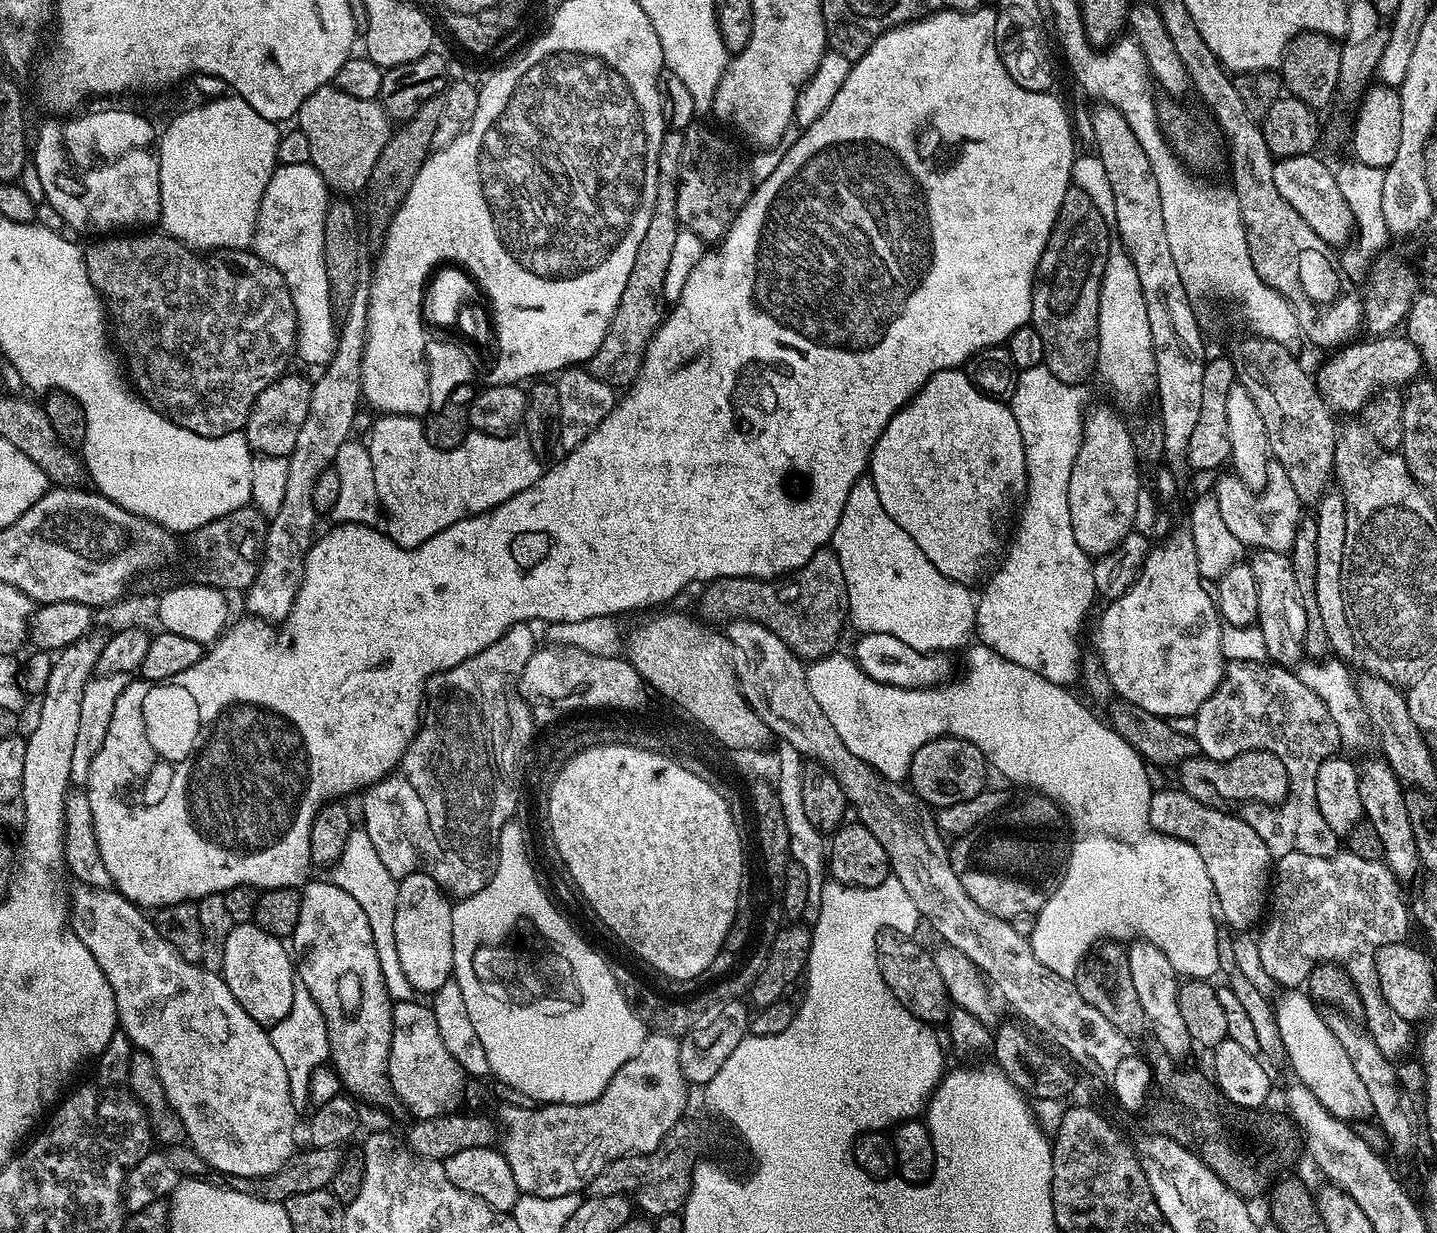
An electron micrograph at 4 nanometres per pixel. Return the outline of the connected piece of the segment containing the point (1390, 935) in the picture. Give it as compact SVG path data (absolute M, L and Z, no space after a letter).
M1338 850L1333 856L1315 856L1291 852L1279 857L1274 864L1274 887L1270 892L1270 915L1264 933L1258 936L1261 966L1277 985L1292 990L1307 981L1312 965L1339 964L1350 974L1364 1007L1363 1023L1378 1042L1378 1050L1390 1058L1397 1058L1412 1040L1413 1025L1403 1020L1382 998L1376 973L1376 949L1381 944L1398 944L1405 939L1410 925L1410 908L1400 897L1397 877L1380 860L1367 860L1351 850Z

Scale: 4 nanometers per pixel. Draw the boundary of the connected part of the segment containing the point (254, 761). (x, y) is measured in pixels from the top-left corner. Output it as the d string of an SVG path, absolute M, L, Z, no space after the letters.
M981 6L981 7L979 7L979 8L976 8L976 9L974 9L974 11L973 11L973 12L949 12L949 11L947 11L947 10L941 10L941 11L938 11L938 12L933 12L933 13L932 13L932 15L930 15L930 16L924 16L924 17L922 17L922 19L920 19L920 20L912 20L912 21L910 21L910 23L909 23L909 24L899 24L899 25L898 25L898 27L896 27L896 28L891 28L891 30L889 30L889 32L884 32L884 33L882 33L882 35L881 35L881 36L879 36L879 38L877 38L877 40L875 40L875 42L873 42L873 43L872 43L872 45L871 45L871 46L870 46L870 50L866 50L866 54L862 54L862 58L858 58L858 59L857 59L857 60L855 60L855 61L854 61L854 63L853 63L853 64L852 64L852 65L851 65L851 68L850 68L850 70L849 70L849 73L848 73L848 75L846 75L846 80L845 80L845 81L844 81L844 82L843 82L843 84L842 84L842 88L841 88L841 89L840 89L840 90L838 90L838 94L836 94L836 95L834 95L834 100L833 100L833 101L832 101L832 102L830 102L830 106L828 106L828 107L826 107L826 110L824 110L824 111L822 111L822 116L821 116L821 117L820 117L820 118L818 118L818 120L817 120L817 121L816 121L816 122L814 122L814 123L813 123L813 124L812 124L812 125L810 125L810 126L808 126L808 127L805 127L805 128L804 128L804 129L803 129L803 131L801 131L801 132L800 132L800 133L799 133L799 135L797 135L797 138L796 138L796 141L795 141L795 142L794 142L794 143L792 143L792 144L790 144L790 145L787 145L787 147L785 147L785 148L784 148L784 149L783 149L783 154L784 154L784 157L783 157L783 158L782 158L782 162L778 162L778 167L776 167L776 168L775 168L775 170L774 170L774 174L770 174L770 178L766 178L766 179L765 179L765 180L760 180L760 181L759 181L759 183L757 183L757 184L756 184L756 185L755 185L755 187L753 187L753 190L752 190L752 196L751 196L751 198L750 198L750 199L749 199L749 200L747 200L747 201L746 201L746 202L745 202L745 204L744 204L744 208L743 208L743 210L741 210L741 212L739 212L739 214L737 214L737 216L736 216L736 217L735 217L735 218L734 218L734 222L733 222L733 223L732 223L732 225L731 225L731 226L730 226L730 230L729 230L729 231L728 231L728 233L727 233L727 234L726 234L726 235L725 235L725 236L724 236L724 239L723 239L723 241L722 241L722 243L721 243L721 244L720 244L720 245L719 245L719 248L720 248L720 247L721 247L721 248L720 248L720 253L718 253L718 254L717 254L717 256L712 256L712 254L706 254L706 255L704 255L704 256L703 256L703 257L702 257L702 259L700 259L700 265L699 265L699 266L697 266L697 267L696 267L696 269L695 269L695 270L694 270L694 274L692 274L692 275L691 275L691 276L690 276L690 278L689 278L689 279L688 279L688 281L687 281L687 282L686 282L686 286L684 286L684 287L683 287L683 292L682 292L682 294L681 294L681 295L680 295L680 297L679 297L679 299L677 299L677 300L676 300L676 301L675 301L675 302L674 302L674 303L673 303L673 304L672 304L672 305L671 305L671 308L670 308L670 311L669 311L669 312L668 312L668 313L667 313L667 315L665 315L665 317L664 317L664 319L663 319L663 321L662 321L662 323L661 323L661 325L660 325L660 329L659 329L659 330L658 330L658 331L657 331L657 332L656 332L656 337L655 337L655 338L653 338L653 339L652 339L652 341L651 341L651 342L650 342L650 346L649 346L649 347L648 347L648 349L647 349L647 350L646 350L646 358L645 358L645 359L644 359L644 361L643 361L643 362L642 362L642 370L641 370L641 371L640 371L640 373L639 373L639 374L638 374L638 378L637 378L637 379L636 379L636 381L635 381L635 382L634 382L634 383L633 383L633 384L632 384L632 386L631 386L631 388L629 388L629 389L627 389L627 391L625 391L625 392L624 392L624 393L623 393L623 395L621 395L621 396L620 396L620 397L619 397L619 400L618 400L618 402L617 402L617 403L615 403L615 404L614 404L614 406L613 406L613 409L612 409L612 410L610 410L610 412L609 412L609 413L608 413L608 414L606 414L606 418L602 418L602 422L601 422L601 423L600 423L600 425L599 425L599 426L598 426L598 430L594 430L594 434L590 434L590 438L586 438L586 442L582 442L582 443L581 443L581 444L580 444L580 445L579 445L579 446L578 446L578 447L576 447L576 448L574 448L574 449L571 449L571 451L569 451L569 452L568 452L568 453L567 453L567 455L565 455L565 456L568 456L568 457L566 457L566 458L565 458L565 460L564 460L564 461L562 461L562 462L561 462L561 464L556 464L556 465L554 465L554 466L553 466L553 468L552 468L552 469L550 469L550 470L549 470L549 472L548 472L548 469L547 469L547 471L545 471L545 472L544 472L544 473L543 473L543 474L542 474L542 475L541 475L541 476L540 476L540 477L539 477L539 478L538 478L538 482L537 482L537 483L536 483L536 484L535 484L535 485L534 485L534 486L530 486L530 487L529 487L529 488L527 488L527 489L526 489L526 490L522 490L522 491L521 491L521 492L519 492L519 493L518 493L518 494L514 494L514 498L510 498L510 499L509 499L509 500L507 500L507 501L506 501L506 502L502 502L502 503L501 503L501 504L499 504L499 506L498 506L498 507L496 507L496 508L491 508L491 510L489 510L489 511L488 511L488 512L480 512L480 513L479 513L479 514L478 514L478 515L477 515L477 516L471 516L471 517L470 517L470 518L466 518L466 519L465 519L465 520L459 520L459 521L458 521L458 522L454 522L454 526L450 526L450 527L449 527L449 528L447 528L447 529L446 529L446 530L442 530L442 531L441 531L441 532L439 532L439 533L438 533L438 534L434 534L434 538L430 538L430 539L429 539L429 540L427 540L427 541L426 541L426 542L422 542L422 543L421 543L421 544L420 544L420 546L419 546L419 548L403 548L403 547L402 547L402 546L398 546L398 545L397 545L397 544L395 544L395 543L394 543L394 541L393 541L393 540L392 540L392 537L391 537L391 536L389 536L389 535L387 535L387 534L385 534L385 533L384 533L384 532L383 532L383 531L381 531L381 529L380 529L380 532L381 532L381 533L380 533L380 532L379 532L379 530L378 530L378 529L379 529L379 527L376 527L376 526L367 526L367 525L357 525L357 524L342 524L342 525L337 525L337 526L332 526L332 527L330 527L330 528L332 528L332 529L330 529L330 530L329 530L329 532L328 532L328 533L326 533L326 534L325 534L325 536L324 536L324 537L322 537L322 535L321 535L321 536L320 536L320 537L319 537L319 539L317 539L317 540L316 540L316 541L315 541L315 543L313 543L313 545L312 545L312 548L311 548L311 549L310 549L310 550L309 550L309 554L308 554L308 557L307 557L307 558L306 558L306 560L305 560L305 576L304 576L304 578L303 578L303 580L302 580L302 584L301 584L301 588L300 588L300 590L299 590L299 592L298 592L298 594L297 594L297 600L296 600L296 602L295 602L295 604L294 604L294 606L293 606L293 610L292 610L292 613L291 613L291 615L289 615L289 617L287 617L287 619L285 619L285 620L284 620L284 621L283 621L283 623L282 623L282 625L281 625L281 626L280 626L280 627L279 627L279 630L280 630L280 629L281 629L281 630L280 630L280 632L274 632L274 631L273 631L273 630L275 630L275 629L274 629L274 628L273 628L273 627L272 627L272 626L271 626L271 625L270 625L270 624L269 624L269 623L267 623L267 622L265 622L265 621L262 621L262 620L259 620L259 619L255 619L255 618L245 618L245 619L246 619L246 620L244 620L244 621L242 621L242 622L241 622L241 624L236 624L236 625L234 625L234 624L235 624L235 623L233 623L233 624L232 624L232 625L231 625L231 627L229 627L229 628L228 628L228 629L227 629L227 631L225 631L225 632L224 632L224 633L223 633L223 635L221 635L221 636L220 636L220 638L219 638L219 639L218 639L218 640L216 640L216 641L215 641L215 643L213 643L213 644L212 644L212 645L211 645L211 647L209 647L209 648L208 648L208 649L207 649L207 651L205 651L205 653L204 653L204 657L203 657L203 659L201 659L201 660L200 660L200 661L199 661L199 663L197 663L197 664L196 664L196 665L194 665L194 666L193 666L193 668L191 668L191 669L190 669L190 670L186 670L186 671L185 671L185 672L183 672L183 673L182 673L182 674L178 674L178 675L177 675L177 676L176 676L176 679L175 679L175 682L153 682L153 681L151 681L151 680L146 680L146 679L143 679L143 678L136 678L136 679L133 679L133 680L132 680L132 681L131 681L131 682L130 682L130 683L129 683L129 684L128 684L128 685L127 685L127 686L126 686L126 690L122 690L122 698L118 698L118 702L114 702L114 718L110 718L110 730L106 730L106 742L102 742L102 750L98 750L98 754L97 754L97 755L96 755L96 757L95 757L95 758L94 758L94 762L93 762L93 763L92 763L92 765L91 765L91 766L90 766L90 774L89 774L89 775L88 775L88 783L87 783L87 785L86 785L86 791L87 791L87 793L88 793L88 801L89 801L89 802L90 802L90 814L94 814L94 834L95 834L95 835L96 835L96 837L97 837L97 838L98 838L98 848L99 848L99 850L100 850L100 853L101 853L101 854L102 854L102 862L106 862L106 870L110 870L110 878L111 878L111 879L112 879L112 882L113 882L113 885L114 885L114 888L115 888L115 891L117 891L117 892L119 892L119 893L120 893L120 895L122 895L122 896L124 896L124 897L126 897L126 898L127 898L127 900L131 900L131 901L132 901L132 903L133 903L133 904L135 904L135 905L137 905L137 906L139 906L139 907L140 907L140 908L141 908L141 909L144 909L144 910L149 910L149 909L148 909L148 908L152 908L152 909L151 909L151 910L159 910L159 909L161 909L161 908L168 908L168 907L169 907L169 906L170 906L170 905L172 905L172 904L177 904L177 903L178 903L178 902L186 902L186 901L187 901L187 900L190 900L190 901L193 901L193 902L198 902L198 901L199 901L199 900L201 900L201 898L202 898L202 897L204 897L204 896L214 896L214 895L217 895L217 894L222 894L222 893L223 893L223 892L225 892L225 891L226 891L226 890L230 890L230 889L231 889L231 888L233 888L233 887L234 887L234 886L238 886L238 885L239 885L239 884L249 884L249 885L250 885L250 886L254 886L254 887L255 887L255 888L259 888L259 889L261 889L261 890L267 890L267 889L269 889L269 888L290 888L290 887L293 887L293 886L296 886L296 885L299 885L299 884L300 884L300 883L301 883L301 881L303 881L303 880L304 880L304 879L305 879L305 876L304 876L304 871L306 871L306 870L307 870L307 868L310 868L310 865L311 865L311 864L312 864L312 855L311 855L311 854L310 854L310 826L311 826L311 825L312 825L312 823L313 823L313 822L314 822L314 818L315 818L315 817L316 817L316 810L317 810L317 809L318 809L318 808L320 808L320 807L321 807L321 805L323 805L323 804L324 804L324 803L327 803L327 802L328 802L328 801L329 801L329 798L344 798L344 797L345 797L345 796L346 796L346 795L348 795L348 793L359 793L359 792L360 792L360 791L361 791L361 790L364 790L364 789L367 789L367 788L368 788L368 787L369 787L369 786L371 786L371 785L373 785L373 784L376 784L376 783L377 783L377 782L379 782L379 780L382 780L382 779L384 779L384 777L385 777L385 776L387 776L387 775L388 775L388 773L390 773L390 772L392 772L392 771L393 771L393 770L395 770L395 768L397 768L397 767L398 767L398 765L399 765L399 764L400 764L400 759L401 759L401 758L402 758L402 754L403 754L403 753L404 753L404 751L405 751L405 750L406 750L406 749L408 749L408 747L409 747L409 746L410 746L410 742L411 742L411 741L412 741L412 740L413 740L413 739L414 739L414 737L415 737L415 736L416 736L416 734L417 734L417 732L419 732L419 730L420 730L420 726L421 726L421 723L422 723L422 705L423 705L423 702L424 702L424 683L426 683L426 682L427 682L427 681L428 681L428 677L430 677L430 676L433 676L433 674L434 674L434 673L435 673L435 672L445 672L445 671L446 671L446 670L450 670L450 669L451 669L451 668L453 668L453 667L454 667L454 666L458 666L458 665L459 665L459 664L461 664L461 663L462 663L462 662L466 662L466 658L470 658L470 657L471 657L471 656L473 656L473 655L474 655L474 654L478 654L478 653L479 653L479 652L481 652L481 651L482 651L482 650L486 650L486 646L490 646L490 645L491 645L491 644L493 644L493 643L494 643L494 642L498 642L498 638L502 638L502 634L506 634L506 630L510 630L510 626L514 626L514 625L515 625L515 624L528 624L528 623L529 623L529 622L533 622L533 621L532 621L532 620L548 620L548 621L547 621L547 623L548 623L548 624L549 624L549 625L553 625L553 624L569 624L569 623L570 623L570 622L586 622L586 618L602 618L602 617L603 617L603 616L611 616L611 617L613 617L613 618L616 618L616 617L619 617L619 615L618 615L618 614L619 614L619 612L628 612L628 611L630 611L630 610L631 610L631 608L652 608L652 607L653 607L653 608L652 608L652 609L655 609L655 608L656 608L656 607L657 607L657 606L664 606L664 605L667 605L667 604L668 604L668 603L669 603L669 602L672 602L672 601L673 601L673 600L674 600L674 599L675 599L675 597L676 597L676 596L677 596L677 595L679 595L679 594L680 594L680 593L683 593L683 592L684 592L684 591L685 591L685 590L688 590L688 587L690 587L690 586L691 586L691 584L692 584L692 583L694 583L694 582L695 582L695 580L704 580L704 581L703 581L703 582L711 582L711 581L714 581L714 580L720 580L720 579L722 579L722 578L723 578L723 577L724 577L724 576L754 576L754 577L756 577L756 579L757 579L757 580L771 580L771 579L773 579L773 578L783 578L783 577L785 577L785 576L787 576L787 575L789 575L789 574L791 574L791 573L793 573L793 572L795 572L795 571L796 571L796 569L797 569L797 568L804 568L804 567L805 567L805 566L806 566L806 562L810 562L810 561L811 561L811 560L812 560L812 559L813 559L813 558L814 558L814 554L815 554L815 553L816 553L816 551L818 551L818 549L819 549L819 548L823 548L823 547L825 547L825 545L827 545L827 544L828 544L828 543L829 543L829 541L831 541L831 538L832 538L832 535L833 535L833 534L834 534L834 530L835 530L835 529L836 529L836 527L837 527L837 526L838 526L838 518L842 518L842 510L843 510L843 509L844 509L844 507L846 507L846 498L850 498L850 490L851 490L851 489L852 489L852 487L853 487L853 486L854 486L854 482L858 482L858 481L859 481L859 480L860 480L860 477L861 477L861 476L863 476L863 475L865 475L865 473L867 473L867 472L868 472L868 471L869 471L869 468L870 468L870 461L871 461L871 458L872 458L872 451L873 451L873 450L874 450L874 446L875 446L875 445L876 445L876 443L877 443L877 442L878 442L878 438L879 438L879 437L880 437L880 435L881 435L881 434L882 434L882 430L883 430L883 429L884 429L884 427L886 427L886 426L887 426L887 425L888 425L888 423L889 423L889 422L890 422L890 418L894 418L894 414L895 414L895 413L896 413L896 411L898 411L898 410L899 410L899 409L900 409L900 408L902 408L902 407L904 407L904 405L905 405L905 404L907 404L907 403L908 403L908 401L909 401L909 400L911 400L911 399L912 399L912 397L913 397L913 396L915 396L915 394L916 394L916 392L917 392L917 391L918 391L918 389L919 389L919 388L921 388L921 386L923 386L923 384L925 384L925 382L927 382L927 380L928 380L928 379L929 379L929 378L931 378L931 377L932 377L932 375L934 375L934 373L936 373L936 372L941 372L941 371L942 371L942 370L946 370L946 369L947 369L947 368L960 368L960 367L961 367L961 365L963 365L963 364L964 364L964 363L965 363L965 362L967 362L967 361L969 361L969 360L971 360L971 359L972 359L972 357L973 357L973 356L975 356L975 355L976 355L976 353L977 353L977 352L980 352L980 351L981 351L981 350L982 350L982 349L983 349L983 348L994 348L994 347L997 347L997 346L1000 346L1000 345L1003 345L1003 344L1004 344L1004 343L1005 343L1005 342L1007 342L1007 340L1008 340L1008 339L1009 339L1009 338L1010 338L1010 334L1014 334L1014 330L1018 330L1018 329L1019 329L1019 328L1020 328L1020 327L1021 327L1021 326L1022 326L1022 325L1024 325L1024 324L1026 324L1026 323L1029 323L1029 321L1031 321L1031 319L1032 319L1032 286L1033 286L1033 284L1035 284L1035 282L1036 282L1036 267L1037 267L1037 266L1038 266L1038 262L1039 262L1039 261L1040 261L1040 259L1041 259L1041 258L1042 258L1042 254L1043 254L1043 253L1044 253L1044 247L1045 247L1045 246L1046 246L1046 242L1047 242L1047 241L1048 241L1048 239L1049 239L1049 238L1050 238L1050 230L1054 230L1054 222L1055 222L1055 221L1056 221L1056 219L1057 219L1057 218L1058 218L1058 210L1059 210L1059 209L1060 209L1060 207L1061 207L1061 206L1062 206L1062 198L1066 198L1066 190L1067 190L1067 189L1068 189L1068 188L1071 188L1071 187L1073 187L1073 182L1072 182L1072 167L1073 167L1073 166L1074 166L1074 162L1075 162L1075 161L1076 161L1076 158L1077 158L1077 155L1078 155L1078 149L1076 149L1076 136L1075 136L1075 134L1074 134L1074 133L1072 133L1072 120L1071 120L1071 118L1070 118L1070 117L1068 117L1068 108L1067 108L1067 106L1066 106L1066 105L1064 105L1064 104L1063 104L1063 102L1062 102L1062 101L1060 101L1060 100L1059 100L1059 98L1058 98L1058 97L1056 97L1056 96L1052 96L1052 95L1053 95L1053 93L1052 93L1052 92L1051 92L1051 91L1047 91L1047 92L1035 92L1035 91L1034 91L1034 90L1026 90L1026 89L1025 89L1025 88L1023 88L1023 87L1022 87L1022 86L1018 86L1018 85L1017 85L1017 84L1016 84L1016 83L1015 83L1015 82L1014 82L1014 78L1010 78L1010 77L1009 77L1009 76L1008 76L1008 71L1007 71L1007 70L1005 70L1005 68L1004 68L1004 64L1003 64L1003 62L1001 62L1001 60L1000 60L1000 55L999 55L999 54L998 54L998 50L997 50L997 49L996 49L996 40L995 40L995 38L994 38L994 26L995 26L995 25L996 25L996 8L995 8L995 7L992 7L992 6L990 6L990 8L987 8L987 6Z

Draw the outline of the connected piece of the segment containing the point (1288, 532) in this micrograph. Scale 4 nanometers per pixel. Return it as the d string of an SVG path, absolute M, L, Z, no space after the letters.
M1271 459L1266 470L1265 486L1256 491L1232 472L1220 477L1214 497L1222 515L1222 522L1230 529L1230 534L1238 538L1249 549L1266 549L1287 553L1293 546L1295 530L1302 517L1302 503L1282 469L1280 463Z

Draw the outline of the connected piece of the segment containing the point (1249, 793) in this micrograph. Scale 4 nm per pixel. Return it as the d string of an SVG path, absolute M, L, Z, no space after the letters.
M1244 752L1233 760L1209 760L1197 754L1178 765L1179 791L1190 794L1198 802L1211 808L1220 808L1223 800L1233 800L1236 806L1246 804L1280 804L1288 796L1286 766L1269 752Z

